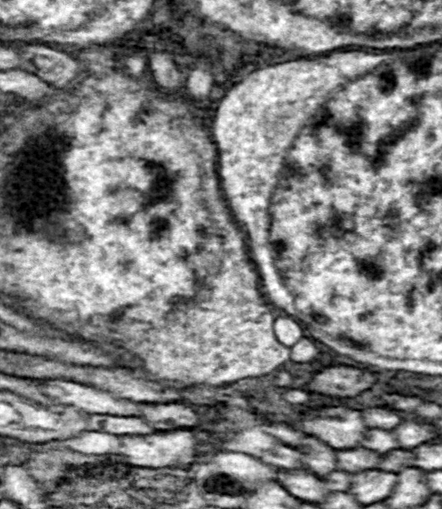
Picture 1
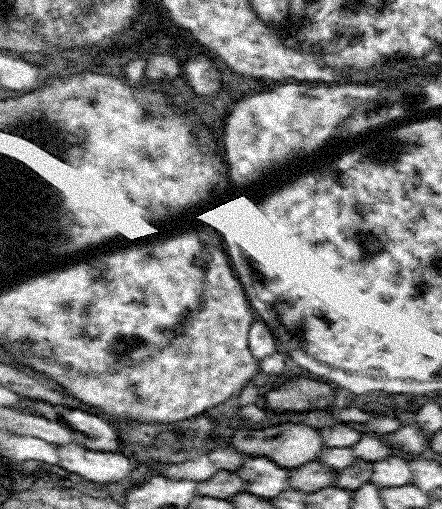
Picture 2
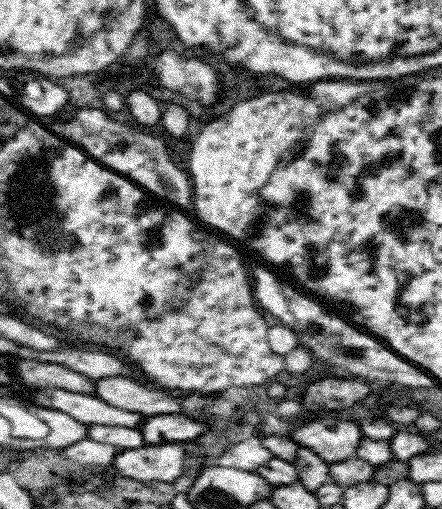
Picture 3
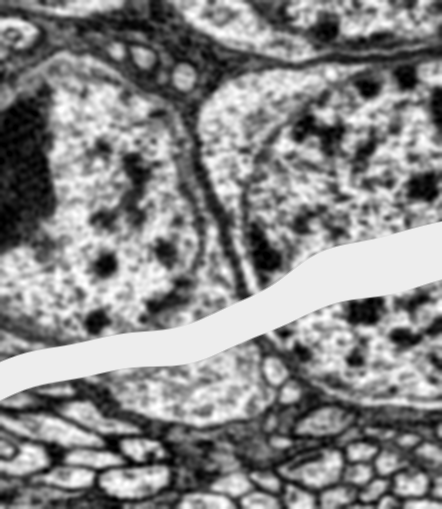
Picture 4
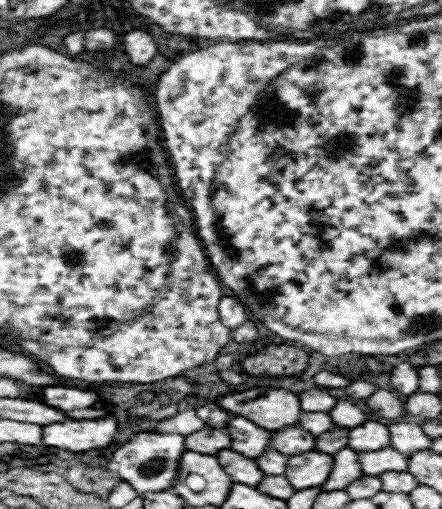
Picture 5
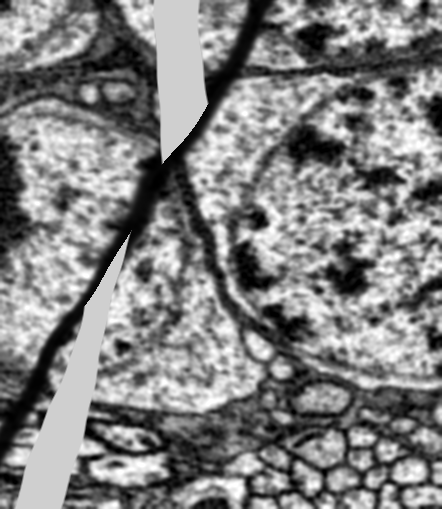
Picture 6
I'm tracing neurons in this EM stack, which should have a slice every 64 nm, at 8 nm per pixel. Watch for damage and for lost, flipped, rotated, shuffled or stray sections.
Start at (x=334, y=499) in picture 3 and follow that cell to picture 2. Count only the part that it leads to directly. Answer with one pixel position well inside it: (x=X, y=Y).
(x=290, y=501)

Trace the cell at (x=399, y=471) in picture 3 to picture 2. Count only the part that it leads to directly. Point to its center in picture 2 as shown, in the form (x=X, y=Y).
(x=351, y=478)

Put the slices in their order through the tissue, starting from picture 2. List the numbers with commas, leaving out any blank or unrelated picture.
2, 5, 6, 4, 1, 3

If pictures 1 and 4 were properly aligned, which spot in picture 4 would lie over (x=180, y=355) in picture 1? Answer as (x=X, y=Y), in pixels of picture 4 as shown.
(x=167, y=390)

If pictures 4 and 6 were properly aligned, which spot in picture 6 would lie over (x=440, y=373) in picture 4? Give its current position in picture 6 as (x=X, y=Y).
(x=438, y=347)

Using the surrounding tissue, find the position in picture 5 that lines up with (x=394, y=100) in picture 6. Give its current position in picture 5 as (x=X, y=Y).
(x=354, y=66)

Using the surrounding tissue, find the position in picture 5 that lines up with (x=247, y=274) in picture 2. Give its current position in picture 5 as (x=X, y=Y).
(x=219, y=252)

